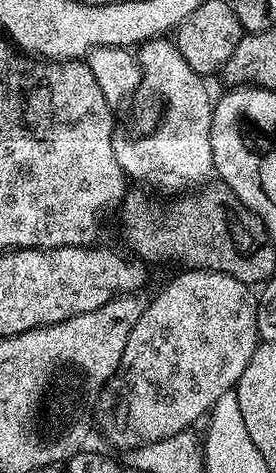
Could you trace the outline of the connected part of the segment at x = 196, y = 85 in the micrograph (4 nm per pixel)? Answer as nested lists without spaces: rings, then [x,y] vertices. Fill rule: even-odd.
[[[173,39],[147,40],[137,49],[136,55],[138,65],[142,67],[142,82],[132,97],[134,121],[123,132],[121,129],[114,134],[116,162],[120,162],[123,172],[133,183],[135,180],[138,184],[147,184],[148,187],[159,188],[162,192],[189,193],[186,192],[189,188],[197,189],[205,185],[214,172],[212,118],[215,101],[212,96],[210,100],[210,92],[206,89],[207,81],[200,74],[196,74],[196,70],[192,70],[188,62],[184,62],[184,54],[180,54]]]

